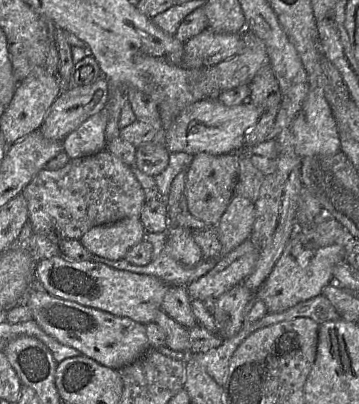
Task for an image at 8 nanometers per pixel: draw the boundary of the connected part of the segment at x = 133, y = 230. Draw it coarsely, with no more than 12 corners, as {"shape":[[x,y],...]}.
{"shape":[[140,219],[93,227],[79,241],[118,261],[143,239]]}

